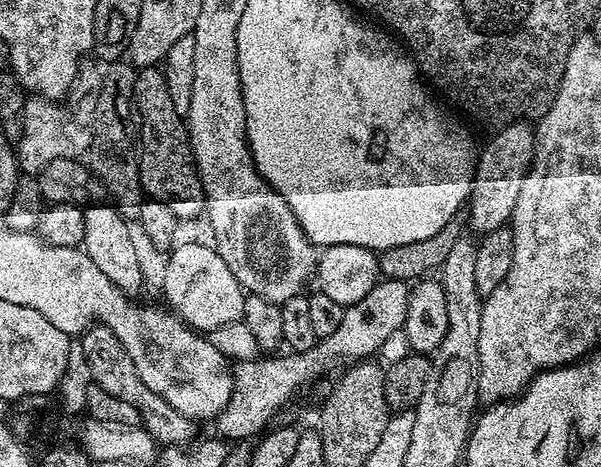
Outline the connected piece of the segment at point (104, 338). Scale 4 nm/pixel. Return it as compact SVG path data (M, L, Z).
M94 324L82 334L80 341L91 375L90 380L105 391L110 392L111 395L115 395L116 398L135 406L141 415L142 428L152 435L154 441L168 447L172 444L183 445L196 438L196 422L176 411L165 399L155 395L153 391L145 386L138 377L138 371L135 370L134 360L127 354L126 349L119 343L118 337L114 335L110 328L105 325Z

